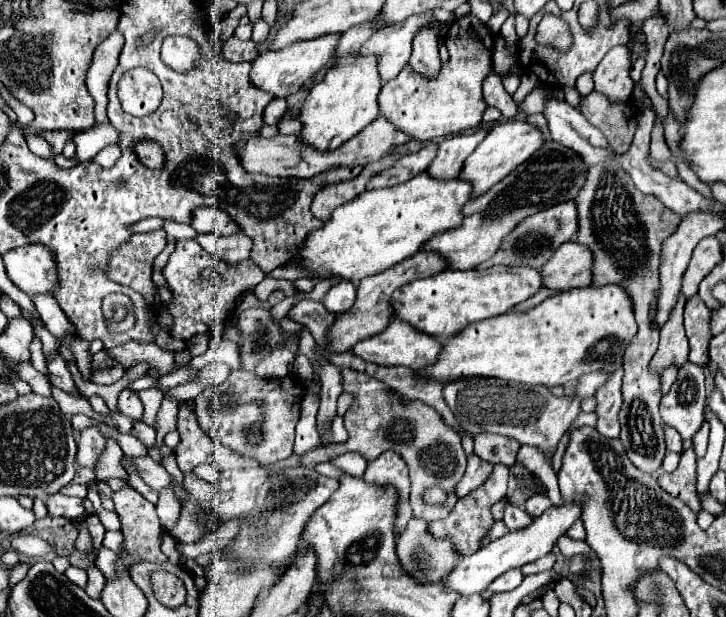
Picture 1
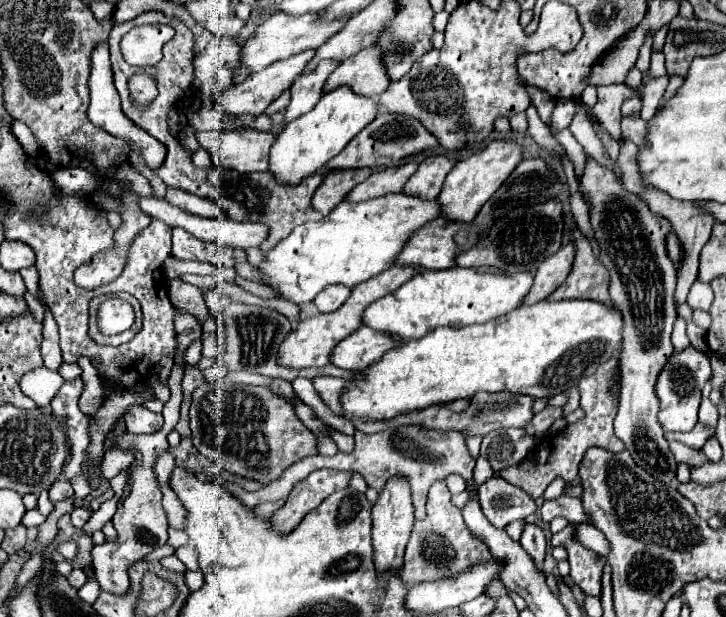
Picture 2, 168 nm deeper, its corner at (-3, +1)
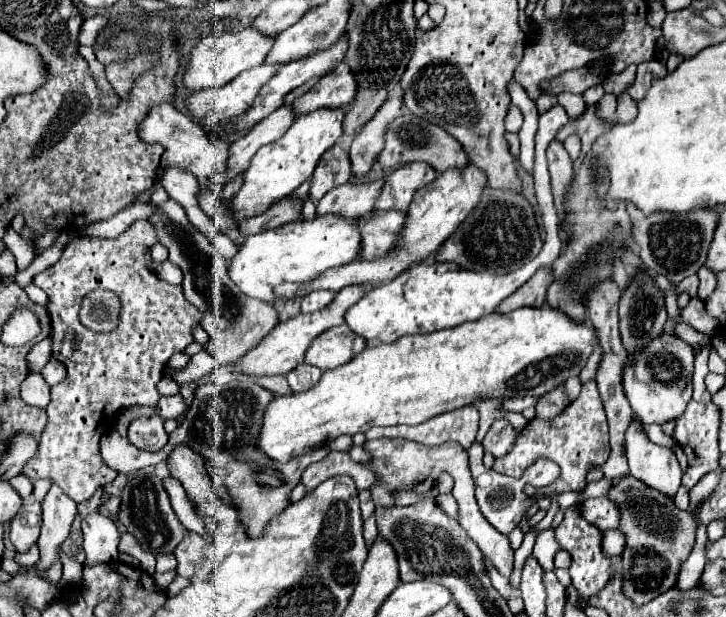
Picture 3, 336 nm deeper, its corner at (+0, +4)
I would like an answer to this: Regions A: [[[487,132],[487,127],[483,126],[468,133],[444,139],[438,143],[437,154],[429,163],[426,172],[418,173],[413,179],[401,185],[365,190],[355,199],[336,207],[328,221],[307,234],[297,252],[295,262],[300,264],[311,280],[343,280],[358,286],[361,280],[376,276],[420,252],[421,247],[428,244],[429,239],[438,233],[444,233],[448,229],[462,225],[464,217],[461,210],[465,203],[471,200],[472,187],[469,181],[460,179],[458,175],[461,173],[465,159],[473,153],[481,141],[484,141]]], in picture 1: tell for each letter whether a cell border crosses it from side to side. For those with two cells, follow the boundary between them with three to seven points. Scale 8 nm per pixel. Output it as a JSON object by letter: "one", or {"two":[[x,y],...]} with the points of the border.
{"A":{"two":[[426,172],[437,179],[457,177]]}}

